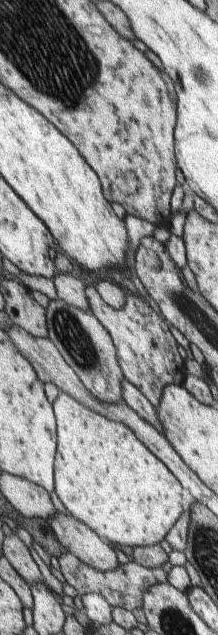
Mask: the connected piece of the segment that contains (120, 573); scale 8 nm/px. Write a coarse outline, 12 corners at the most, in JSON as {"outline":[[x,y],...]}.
{"outline":[[58,556],[64,579],[82,597],[101,594],[114,608],[143,609],[144,595],[168,582],[161,568],[134,559],[91,569]]}

